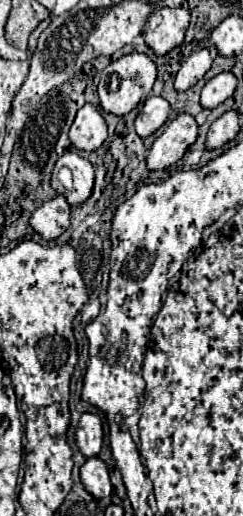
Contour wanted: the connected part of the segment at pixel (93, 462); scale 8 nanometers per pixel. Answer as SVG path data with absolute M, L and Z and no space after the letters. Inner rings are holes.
M98 457L86 459L86 463L80 467L80 481L82 481L84 489L90 495L94 495L96 499L110 497L110 493L112 493L112 483L110 483L108 467Z

